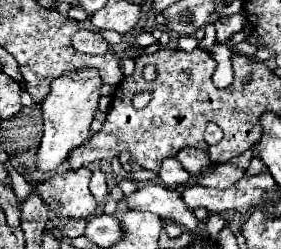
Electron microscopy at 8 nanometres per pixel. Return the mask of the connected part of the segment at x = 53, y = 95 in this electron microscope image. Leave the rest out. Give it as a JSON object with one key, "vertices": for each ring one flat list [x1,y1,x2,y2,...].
{"vertices":[[85,69,81,71,75,79,55,79,51,83,49,95,43,99,41,109,43,109,43,137,41,145,35,155,35,171,37,173,49,173,55,171,61,163,67,161,69,153,83,145,89,137,89,125,93,121,95,109,99,105,99,87,101,87,101,77,95,73,95,69]]}

